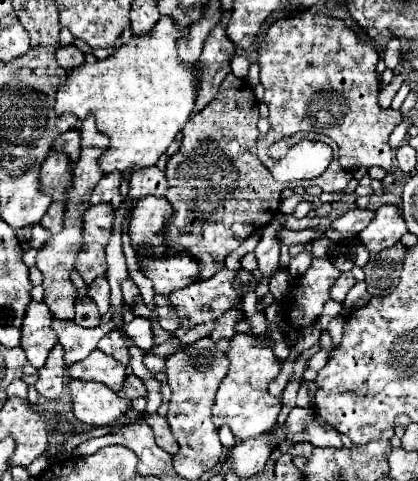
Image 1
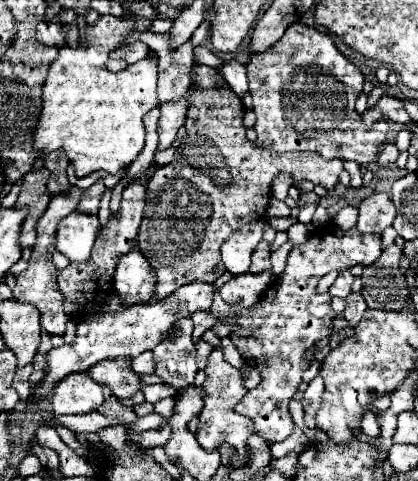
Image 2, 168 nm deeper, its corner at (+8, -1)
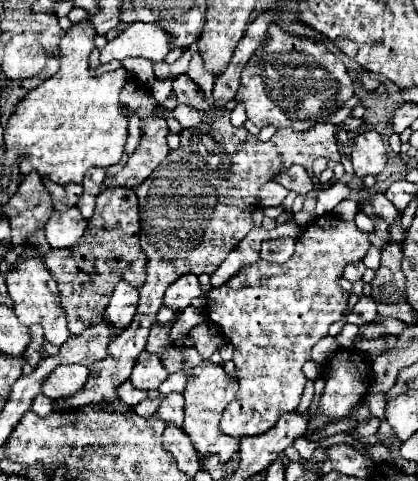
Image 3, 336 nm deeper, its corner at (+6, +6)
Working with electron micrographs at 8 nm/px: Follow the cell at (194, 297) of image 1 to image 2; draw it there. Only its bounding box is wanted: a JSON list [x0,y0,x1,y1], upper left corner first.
[32,283,214,397]

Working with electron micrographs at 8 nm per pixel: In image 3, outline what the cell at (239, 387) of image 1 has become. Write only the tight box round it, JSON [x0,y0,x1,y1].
[180,348,240,464]

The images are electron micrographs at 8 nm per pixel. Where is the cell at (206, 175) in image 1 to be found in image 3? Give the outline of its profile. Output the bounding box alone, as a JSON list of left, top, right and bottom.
[54,112,340,410]

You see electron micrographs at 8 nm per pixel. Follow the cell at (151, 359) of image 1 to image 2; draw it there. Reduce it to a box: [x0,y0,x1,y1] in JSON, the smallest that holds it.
[154,319,198,389]

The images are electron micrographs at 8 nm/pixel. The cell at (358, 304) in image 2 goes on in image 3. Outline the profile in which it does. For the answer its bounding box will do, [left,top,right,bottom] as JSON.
[348,296,376,326]

